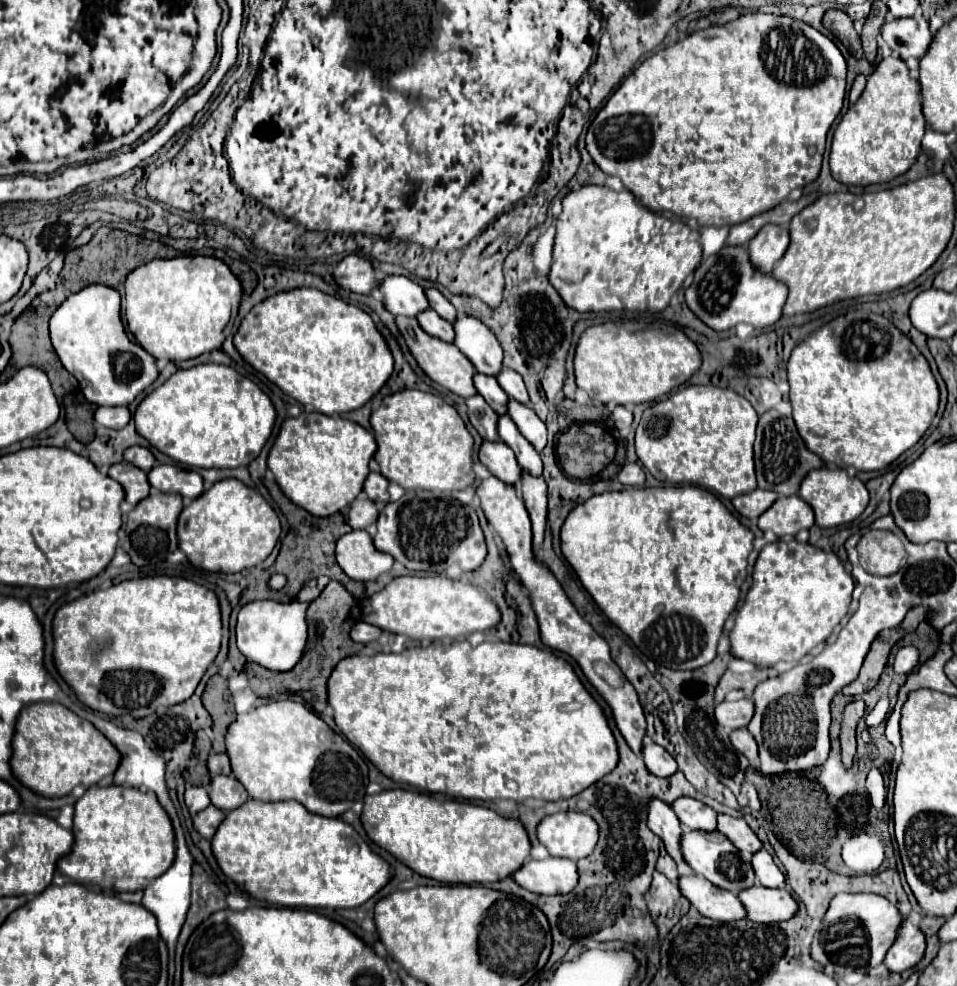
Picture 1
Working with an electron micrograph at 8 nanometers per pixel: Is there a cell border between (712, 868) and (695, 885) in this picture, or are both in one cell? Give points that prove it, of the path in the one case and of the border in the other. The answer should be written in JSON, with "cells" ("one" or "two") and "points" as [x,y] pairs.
{"cells":"two","points":[[692,872],[703,876],[707,881],[718,886],[718,888],[723,888],[733,892],[735,895],[739,895]]}

